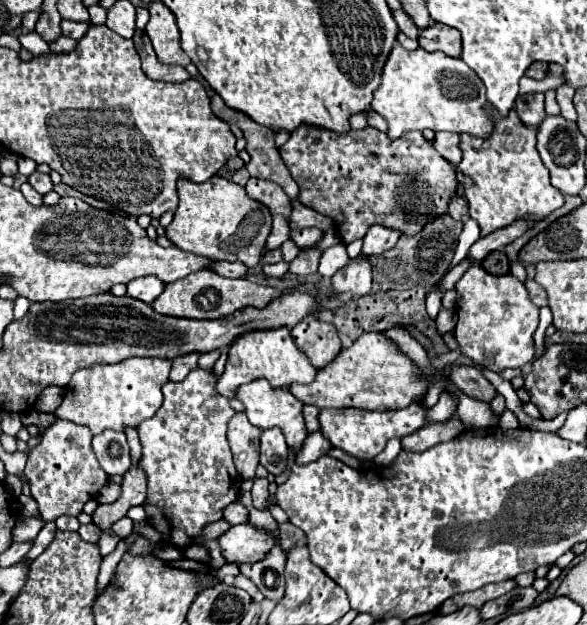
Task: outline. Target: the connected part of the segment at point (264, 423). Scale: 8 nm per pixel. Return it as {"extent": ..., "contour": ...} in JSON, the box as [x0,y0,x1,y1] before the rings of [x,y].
{"extent":[234,379,306,451],"contour":[[[254,379],[252,383],[240,385],[236,389],[234,397],[238,401],[242,401],[242,405],[246,407],[246,415],[252,425],[262,427],[262,429],[270,429],[276,425],[284,431],[290,447],[294,447],[296,451],[302,447],[302,443],[306,439],[306,427],[304,427],[304,419],[302,419],[302,401],[298,401],[288,389],[276,389],[270,383],[266,383],[266,379]]]}

